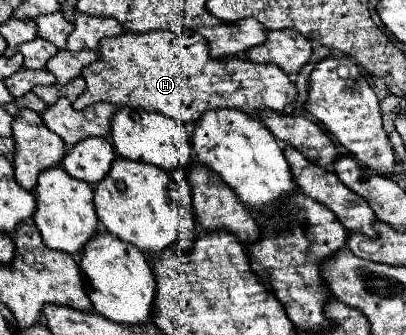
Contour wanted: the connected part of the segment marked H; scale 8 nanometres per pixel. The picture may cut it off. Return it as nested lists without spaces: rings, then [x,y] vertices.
[[[125,31],[117,37],[101,39],[99,59],[81,71],[87,87],[75,99],[73,107],[81,111],[93,103],[109,101],[117,107],[159,111],[179,123],[197,123],[197,119],[209,109],[233,107],[255,115],[261,109],[283,111],[287,103],[295,101],[295,85],[277,65],[259,65],[249,59],[229,57],[227,61],[225,59],[224,69],[218,64],[213,64],[210,69],[210,61],[218,59],[210,59],[205,41],[193,43],[193,39],[199,39],[199,33],[177,37],[171,31]]]

